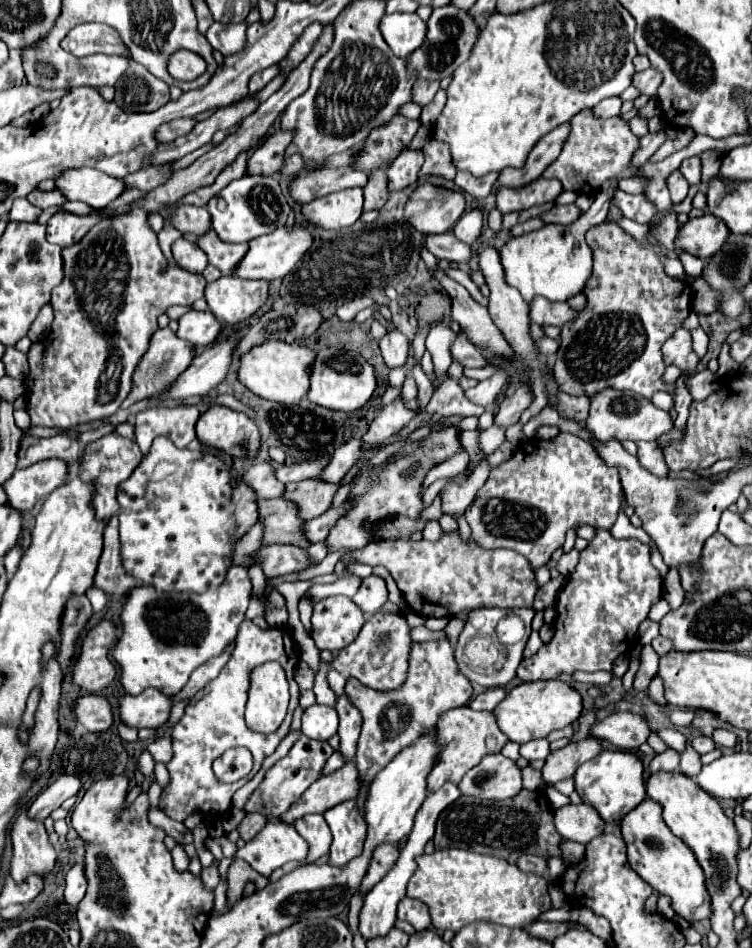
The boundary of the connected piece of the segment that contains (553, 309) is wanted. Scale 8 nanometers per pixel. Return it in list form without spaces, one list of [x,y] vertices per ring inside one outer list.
[[[535,298],[529,308],[531,308],[529,312],[531,322],[557,328],[563,328],[563,324],[575,320],[575,314],[579,314],[567,302],[547,302],[545,298]]]

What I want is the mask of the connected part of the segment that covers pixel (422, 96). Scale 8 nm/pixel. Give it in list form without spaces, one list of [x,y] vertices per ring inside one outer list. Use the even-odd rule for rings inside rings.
[[[417,80],[417,82],[415,82],[415,86],[413,86],[413,90],[415,90],[415,102],[417,102],[417,104],[421,104],[421,106],[429,104],[429,102],[433,100],[433,96],[435,96],[437,88],[439,88],[439,82],[431,82],[431,80]]]

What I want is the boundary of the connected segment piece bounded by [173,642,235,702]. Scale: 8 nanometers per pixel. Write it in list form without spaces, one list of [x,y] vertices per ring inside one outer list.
[[[231,642],[231,646],[227,646],[227,650],[223,650],[223,654],[221,654],[219,658],[209,658],[203,666],[199,666],[199,668],[191,674],[189,682],[185,684],[185,688],[183,688],[177,696],[173,696],[173,702],[179,702],[179,700],[183,700],[183,698],[195,696],[207,682],[211,682],[211,680],[221,672],[221,668],[227,664],[227,660],[231,658],[233,648],[235,648],[235,642]]]

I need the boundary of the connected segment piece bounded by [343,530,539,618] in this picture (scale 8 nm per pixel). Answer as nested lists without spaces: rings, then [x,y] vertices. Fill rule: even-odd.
[[[459,530],[443,532],[443,536],[435,542],[429,542],[425,538],[419,542],[411,542],[407,538],[375,542],[361,550],[353,550],[351,554],[343,558],[345,560],[357,558],[359,562],[369,564],[369,566],[375,566],[375,564],[385,566],[395,578],[407,606],[415,614],[425,616],[425,618],[451,618],[451,616],[457,616],[459,612],[467,612],[467,610],[471,612],[481,606],[485,608],[533,608],[535,594],[539,590],[535,572],[531,570],[531,564],[521,554],[515,554],[513,550],[483,550],[483,546],[473,542],[473,538],[463,540]]]

